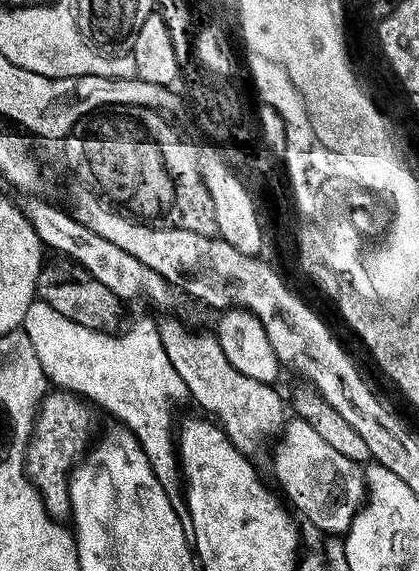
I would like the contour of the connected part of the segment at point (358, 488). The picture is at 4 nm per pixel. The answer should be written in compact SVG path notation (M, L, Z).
M297 418L287 419L280 439L273 448L274 476L282 483L281 495L288 501L289 507L299 517L302 515L312 527L319 528L322 532L330 532L326 534L331 537L341 537L350 529L352 518L366 499L366 474L363 465L352 462L352 458L344 458L344 454L339 454L317 430L312 430L312 426L308 426L308 422Z

